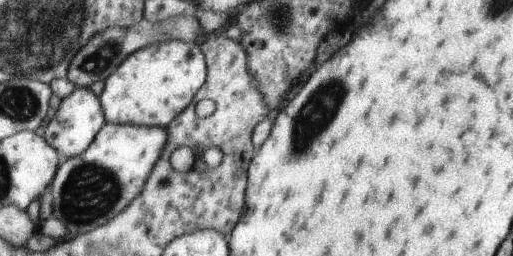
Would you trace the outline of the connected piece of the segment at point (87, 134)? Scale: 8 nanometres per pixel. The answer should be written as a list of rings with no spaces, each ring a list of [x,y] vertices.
[[[75,87],[69,97],[61,100],[60,106],[55,112],[55,116],[46,128],[40,132],[43,139],[51,143],[64,159],[69,159],[83,153],[97,135],[97,132],[106,121],[104,119],[101,101],[99,97],[91,91],[89,87]]]

